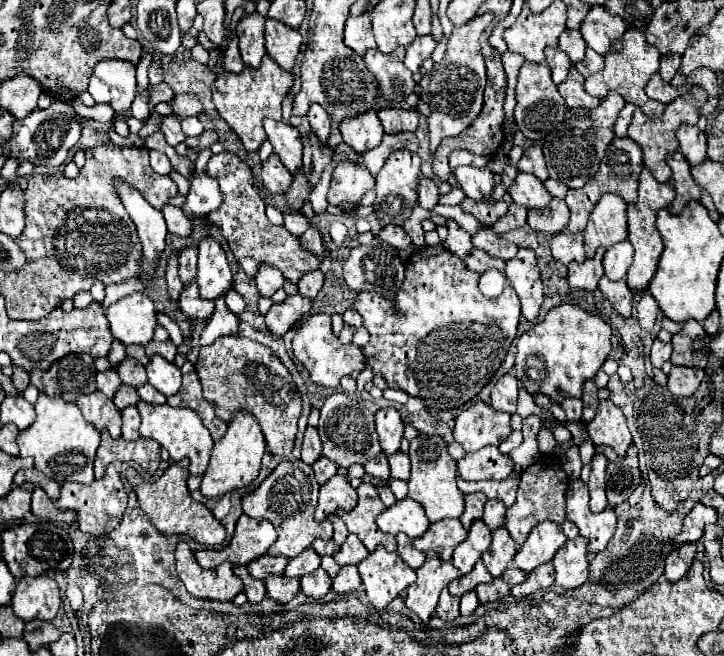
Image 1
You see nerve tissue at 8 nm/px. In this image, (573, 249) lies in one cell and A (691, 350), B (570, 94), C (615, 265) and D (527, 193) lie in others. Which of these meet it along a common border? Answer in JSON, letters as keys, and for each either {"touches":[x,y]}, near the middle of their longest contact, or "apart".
{"A":"apart","B":"apart","C":"apart","D":"apart"}

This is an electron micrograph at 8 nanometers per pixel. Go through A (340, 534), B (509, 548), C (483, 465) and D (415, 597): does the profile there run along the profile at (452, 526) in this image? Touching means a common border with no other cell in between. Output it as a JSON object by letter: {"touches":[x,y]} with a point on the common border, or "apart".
{"A":"apart","B":"apart","C":"apart","D":{"touches":[437,555]}}

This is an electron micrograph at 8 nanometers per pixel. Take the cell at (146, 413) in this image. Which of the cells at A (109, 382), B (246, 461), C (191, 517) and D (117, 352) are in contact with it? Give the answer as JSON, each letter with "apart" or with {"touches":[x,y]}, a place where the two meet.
{"A":"apart","B":{"touches":[209,457]},"C":{"touches":[188,464]},"D":"apart"}

